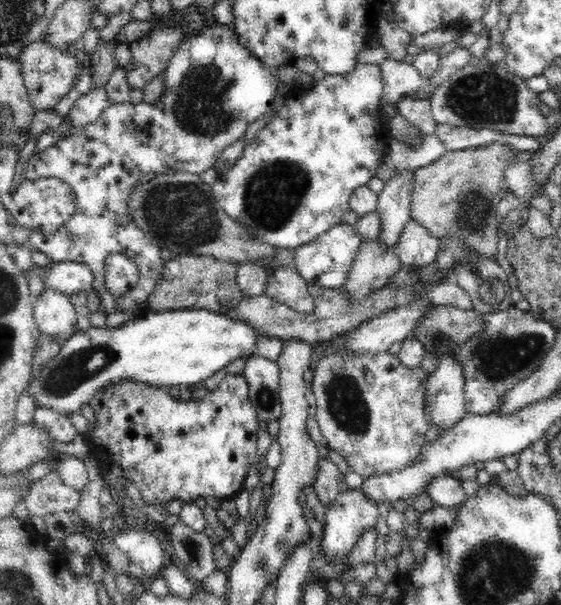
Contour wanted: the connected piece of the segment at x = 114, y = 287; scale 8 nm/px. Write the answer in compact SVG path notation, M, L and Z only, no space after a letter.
M122 253L109 254L104 261L104 276L110 298L124 298L128 290L138 284L140 269L132 259Z

